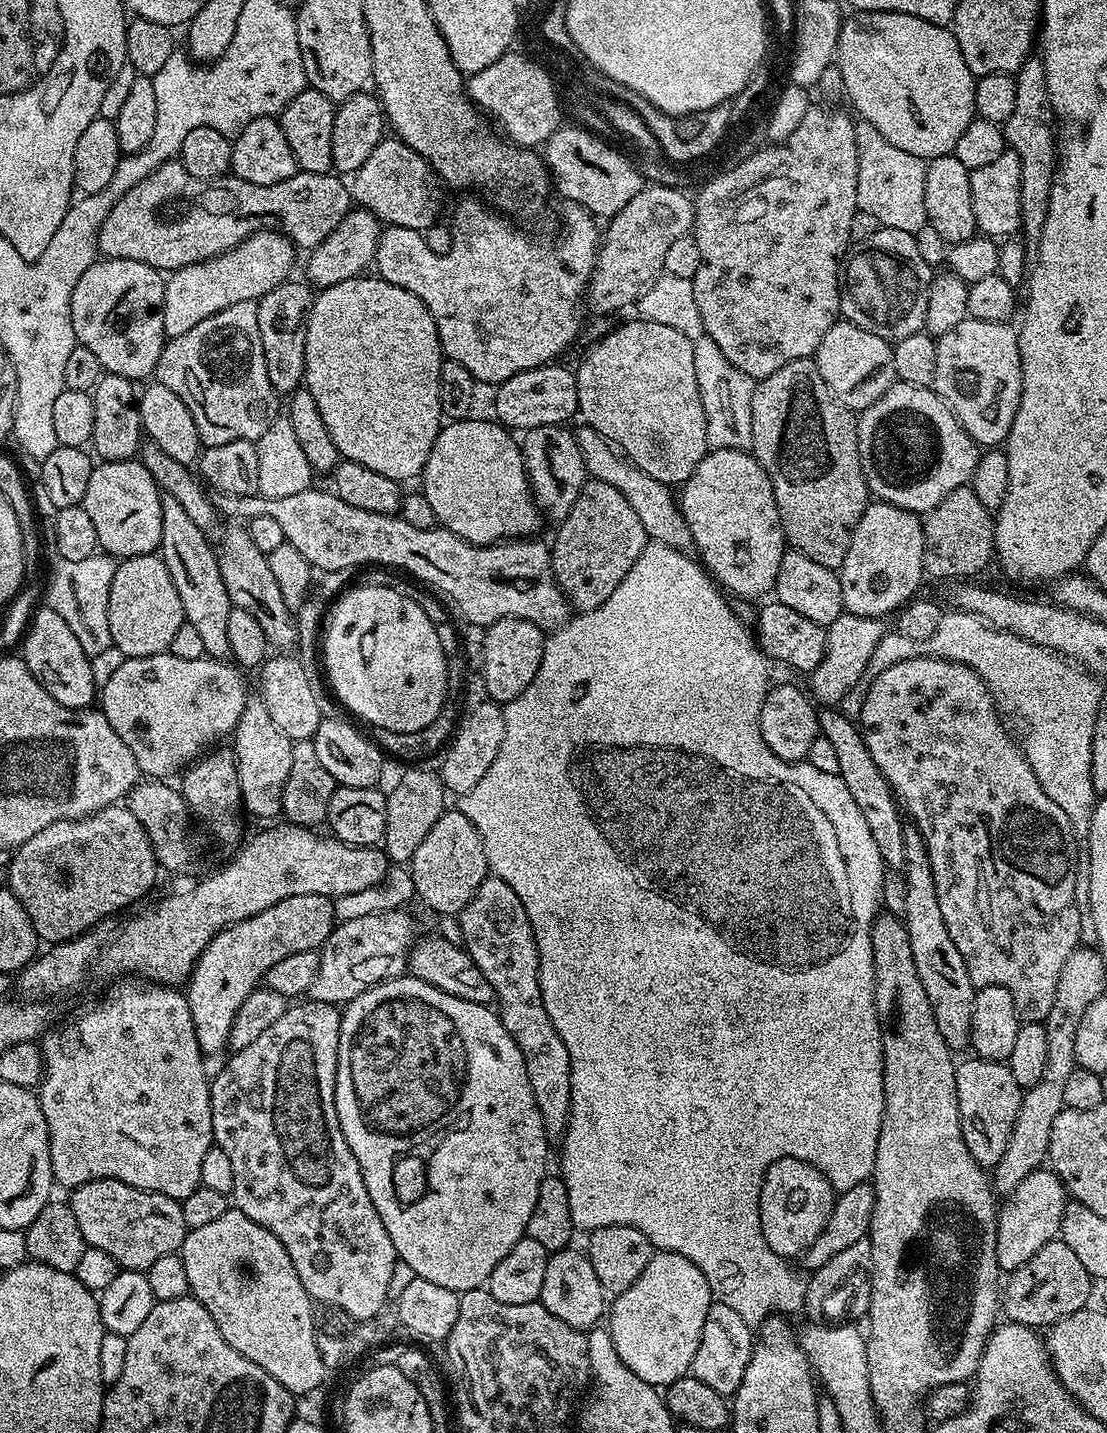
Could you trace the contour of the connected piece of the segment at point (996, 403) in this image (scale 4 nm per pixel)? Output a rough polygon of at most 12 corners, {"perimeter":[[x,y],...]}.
{"perimeter":[[1011,323],[936,340],[934,391],[980,446],[1007,441],[1022,394]]}

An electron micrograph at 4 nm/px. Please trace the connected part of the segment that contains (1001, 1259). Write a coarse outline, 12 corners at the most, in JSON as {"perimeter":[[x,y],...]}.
{"perimeter":[[1044,1166],[1007,1193],[996,1218],[1001,1273],[1059,1237],[1069,1199]]}

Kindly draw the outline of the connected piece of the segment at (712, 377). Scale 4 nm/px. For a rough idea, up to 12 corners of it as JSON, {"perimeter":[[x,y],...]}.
{"perimeter":[[692,341],[708,447],[751,449],[757,381]]}

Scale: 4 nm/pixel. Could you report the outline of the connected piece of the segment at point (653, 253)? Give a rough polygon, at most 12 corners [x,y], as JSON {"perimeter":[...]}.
{"perimeter":[[653,183],[607,221],[596,314],[639,301],[689,235],[688,192]]}

